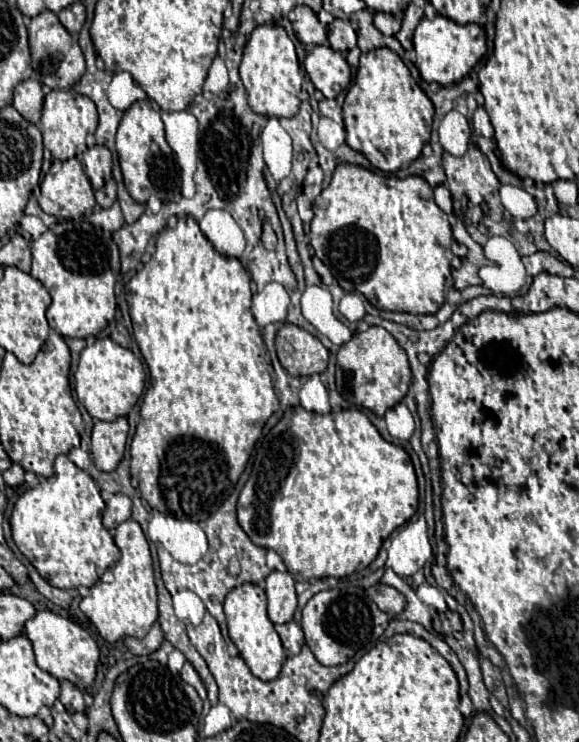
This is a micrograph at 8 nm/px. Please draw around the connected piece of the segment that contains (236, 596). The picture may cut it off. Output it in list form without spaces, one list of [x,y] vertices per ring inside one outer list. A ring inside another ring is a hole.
[[[243,584],[243,586],[233,588],[225,600],[225,618],[227,618],[229,638],[237,646],[239,656],[249,666],[251,674],[263,682],[275,680],[281,672],[281,664],[287,658],[287,654],[279,640],[279,634],[275,632],[273,622],[267,616],[265,592],[257,584]]]

